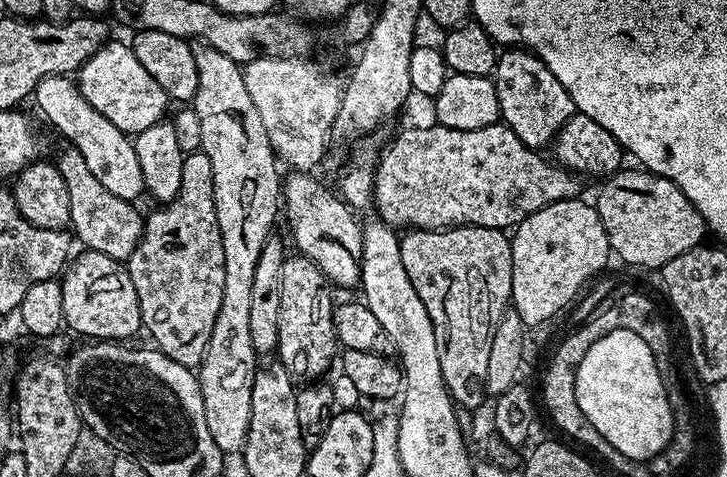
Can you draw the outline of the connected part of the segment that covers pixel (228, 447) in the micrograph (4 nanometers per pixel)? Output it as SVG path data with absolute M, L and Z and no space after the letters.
M203 42L192 49L194 62L198 65L198 94L194 101L196 124L200 127L199 151L210 158L214 169L214 206L218 214L218 230L222 234L222 254L226 258L226 286L222 286L222 306L218 308L218 319L210 333L204 359L198 365L198 379L202 390L202 410L206 414L206 430L226 454L243 453L246 434L250 430L250 394L254 390L254 378L258 371L258 354L254 342L250 342L250 301L254 283L254 270L258 267L258 256L268 237L273 235L272 223L282 212L282 175L276 169L278 157L266 138L266 126L262 126L262 114L254 106L246 90L244 69L235 64L222 50L214 50Z

